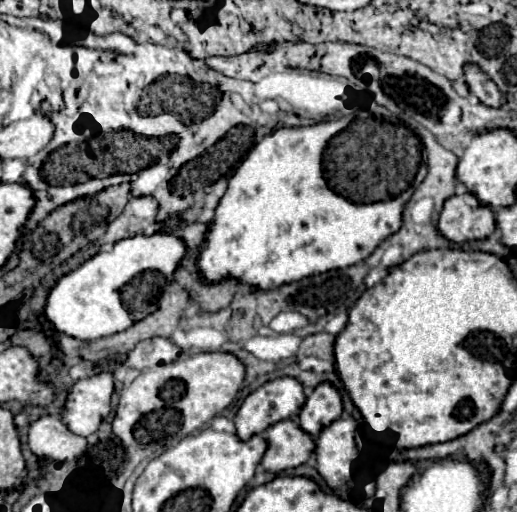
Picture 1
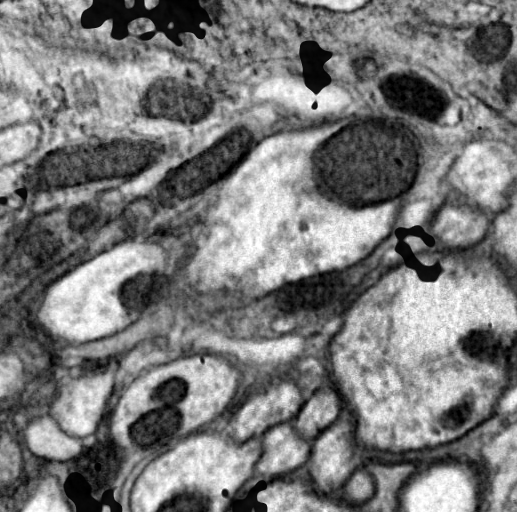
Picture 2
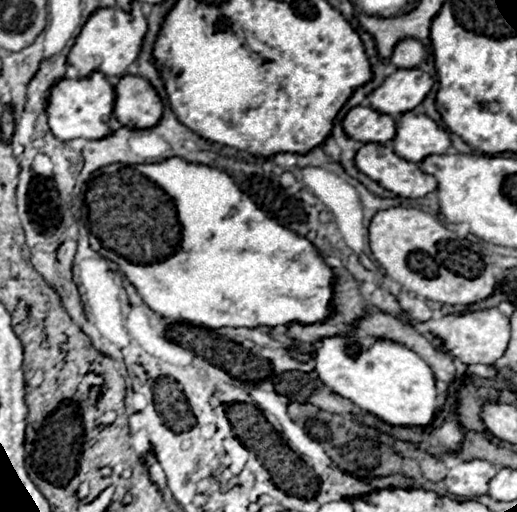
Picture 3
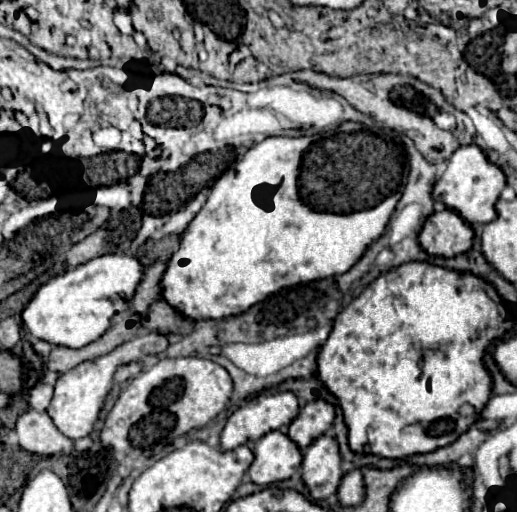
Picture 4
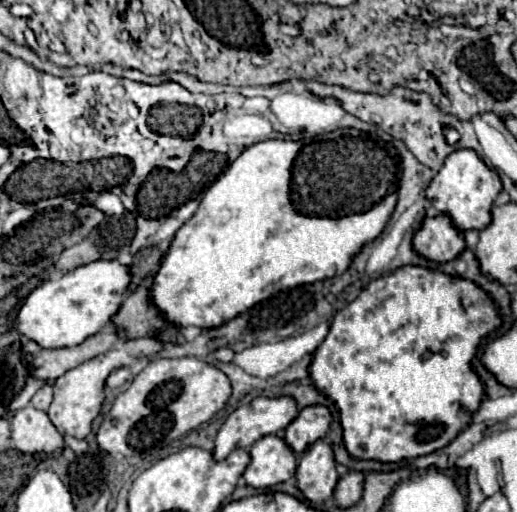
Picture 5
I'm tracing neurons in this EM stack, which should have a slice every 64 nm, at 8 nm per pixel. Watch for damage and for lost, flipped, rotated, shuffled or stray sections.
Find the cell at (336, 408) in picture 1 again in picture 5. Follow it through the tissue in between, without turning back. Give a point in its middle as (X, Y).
(314, 422)

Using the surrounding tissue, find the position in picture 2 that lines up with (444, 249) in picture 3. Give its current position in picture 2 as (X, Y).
(169, 419)

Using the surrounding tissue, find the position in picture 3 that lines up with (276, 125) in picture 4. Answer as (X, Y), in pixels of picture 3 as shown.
(137, 308)

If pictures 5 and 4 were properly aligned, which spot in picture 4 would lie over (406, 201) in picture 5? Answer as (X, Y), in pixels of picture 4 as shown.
(406, 201)

